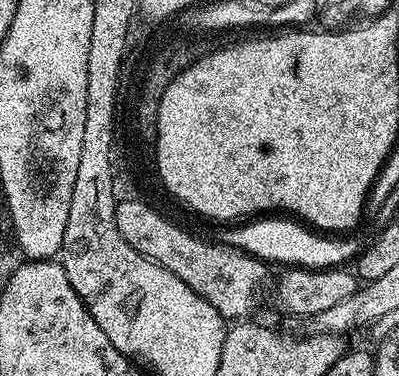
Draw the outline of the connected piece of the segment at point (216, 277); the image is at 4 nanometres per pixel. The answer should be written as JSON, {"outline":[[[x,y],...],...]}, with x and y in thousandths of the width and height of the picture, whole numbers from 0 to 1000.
{"outline":[[[303,527],[291,543],[291,596],[306,630],[346,673],[368,689],[406,705],[436,737],[446,737],[496,790],[526,801],[536,822],[566,854],[612,854],[642,816],[642,793],[652,785],[652,761],[672,742],[674,702],[639,678],[602,665],[599,657],[574,657],[551,641],[519,646],[471,614],[459,614],[441,593],[429,593],[416,574],[378,537],[358,527]]]}

